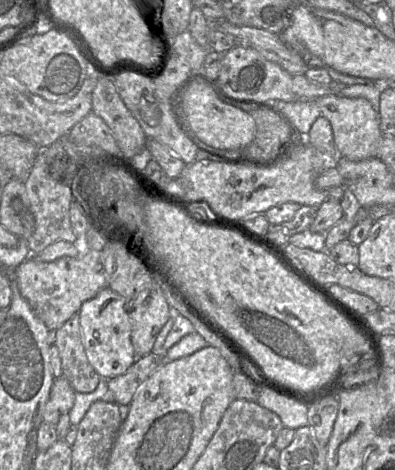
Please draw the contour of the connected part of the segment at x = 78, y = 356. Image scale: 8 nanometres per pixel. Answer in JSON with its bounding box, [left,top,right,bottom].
[53,313,100,393]

